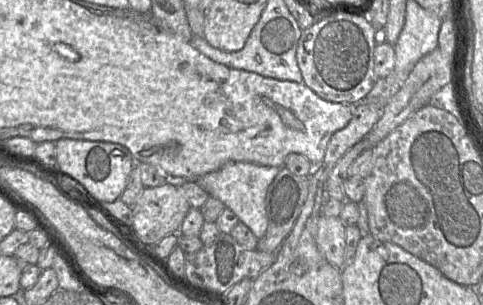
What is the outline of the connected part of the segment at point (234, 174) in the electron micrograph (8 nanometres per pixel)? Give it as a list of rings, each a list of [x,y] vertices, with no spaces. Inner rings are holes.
[[[228,162],[218,170],[207,173],[195,181],[210,196],[217,198],[225,207],[232,210],[239,221],[245,224],[257,239],[260,239],[265,235],[268,227],[265,209],[267,189],[279,170],[279,167],[261,166],[249,162]]]

